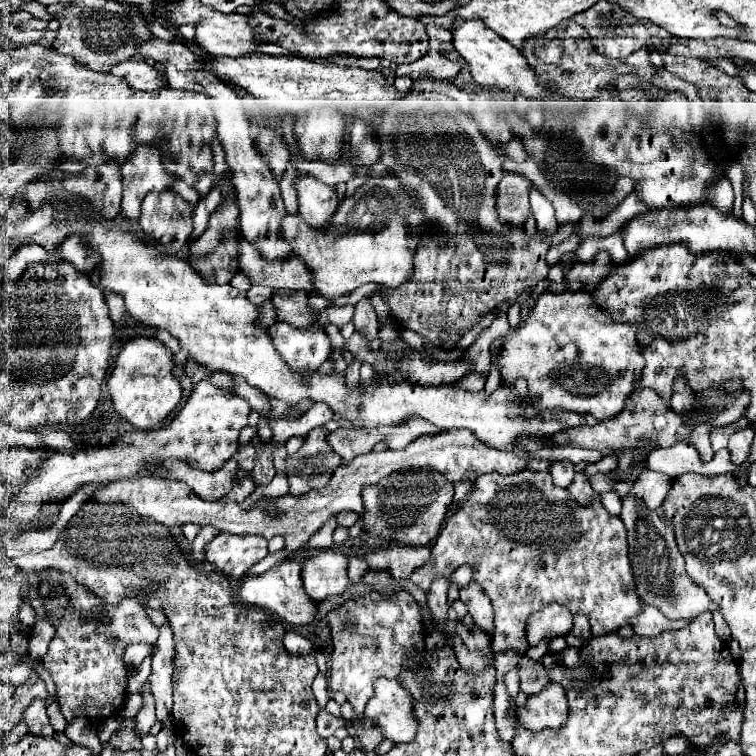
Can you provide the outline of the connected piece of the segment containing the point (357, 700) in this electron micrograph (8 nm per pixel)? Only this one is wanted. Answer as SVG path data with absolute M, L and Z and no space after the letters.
M367 570L361 576L365 586L371 586L371 592L361 596L351 596L343 606L327 614L327 624L331 628L333 654L329 670L329 690L343 692L347 702L353 706L355 716L353 726L363 750L375 750L384 740L379 727L363 729L361 719L365 704L373 696L373 682L377 678L397 678L403 670L405 656L425 650L425 626L419 616L419 606L407 590L385 592L383 588L393 580L389 570Z

